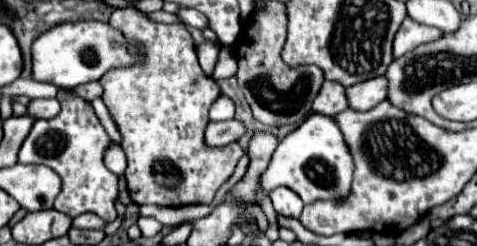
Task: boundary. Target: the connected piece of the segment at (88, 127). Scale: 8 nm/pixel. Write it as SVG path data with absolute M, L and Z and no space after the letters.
M59 89L57 95L61 103L61 111L53 119L37 119L31 133L23 141L19 151L19 163L41 163L51 167L61 177L61 193L55 199L55 209L77 217L81 213L97 213L103 221L111 223L117 217L115 201L117 201L117 175L113 175L105 163L105 151L111 145L111 139L103 125L99 123L93 105L71 89Z

